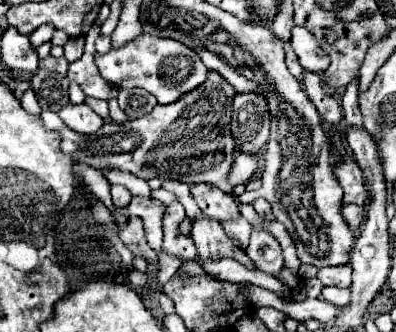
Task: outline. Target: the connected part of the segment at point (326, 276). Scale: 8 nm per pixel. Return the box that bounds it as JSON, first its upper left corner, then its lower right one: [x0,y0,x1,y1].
[318,264,352,288]

